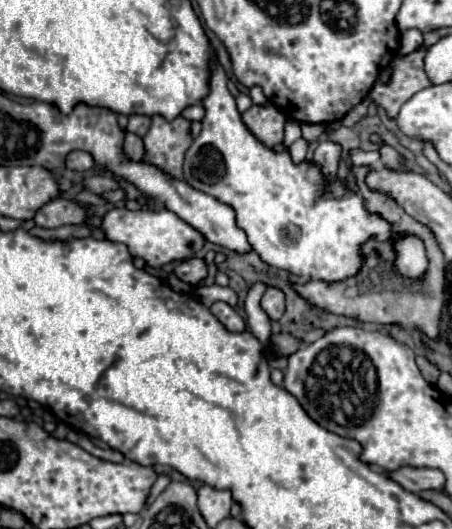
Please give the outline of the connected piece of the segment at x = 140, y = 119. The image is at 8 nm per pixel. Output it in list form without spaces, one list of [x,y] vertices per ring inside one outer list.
[[[130,115],[128,117],[126,131],[134,133],[138,137],[144,137],[144,133],[148,131],[148,127],[150,127],[150,117],[146,117],[146,115]]]

